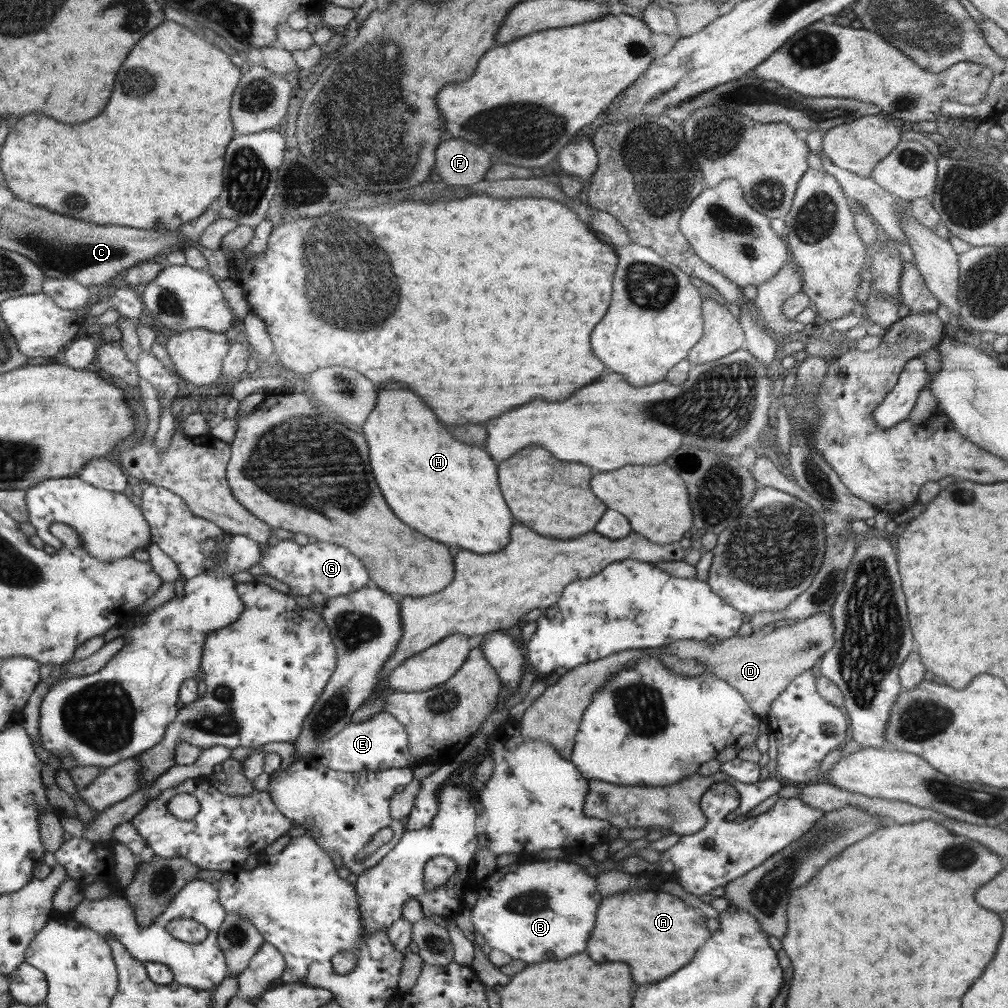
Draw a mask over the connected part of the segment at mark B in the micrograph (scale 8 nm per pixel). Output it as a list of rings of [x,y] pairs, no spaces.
[[[552,858],[530,864],[508,864],[482,881],[475,907],[471,909],[471,920],[475,931],[482,934],[491,949],[528,964],[562,960],[586,950],[603,899],[596,875],[591,876],[566,858]]]

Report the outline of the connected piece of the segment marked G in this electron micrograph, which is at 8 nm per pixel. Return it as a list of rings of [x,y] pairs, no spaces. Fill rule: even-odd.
[[[292,539],[279,540],[276,546],[270,547],[262,556],[259,564],[272,578],[288,584],[292,588],[292,594],[301,600],[307,598],[315,590],[322,592],[328,600],[370,584],[368,572],[364,570],[362,562],[354,558],[348,550],[334,546],[330,542],[318,541],[315,544],[300,546]]]

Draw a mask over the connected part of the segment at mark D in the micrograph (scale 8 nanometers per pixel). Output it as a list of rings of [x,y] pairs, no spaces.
[[[815,614],[814,616],[797,620],[794,626],[778,628],[770,634],[751,634],[744,637],[734,635],[732,638],[719,639],[717,644],[708,644],[705,640],[677,640],[668,646],[660,646],[657,649],[674,653],[681,659],[696,659],[704,663],[709,672],[718,678],[724,679],[733,686],[750,705],[750,708],[758,715],[768,715],[773,700],[805,670],[811,669],[820,658],[834,646],[833,626],[829,614]]]

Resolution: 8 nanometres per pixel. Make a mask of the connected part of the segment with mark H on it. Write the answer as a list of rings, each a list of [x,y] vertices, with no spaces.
[[[398,382],[384,384],[378,390],[376,406],[364,422],[362,432],[370,446],[370,468],[376,482],[390,510],[404,524],[432,540],[442,540],[442,544],[446,542],[448,546],[460,546],[476,554],[495,553],[508,544],[510,526],[514,520],[502,498],[494,460],[486,450],[454,440],[416,394],[404,390]]]

